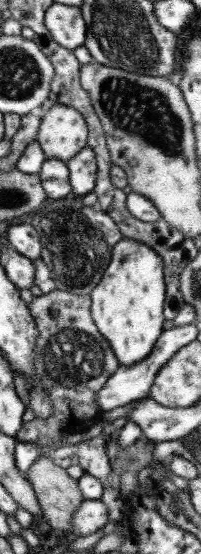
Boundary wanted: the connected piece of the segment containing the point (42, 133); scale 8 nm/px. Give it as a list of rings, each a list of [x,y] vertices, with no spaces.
[[[48,103],[35,140],[45,158],[69,160],[86,145],[87,127],[79,111],[61,103]]]

